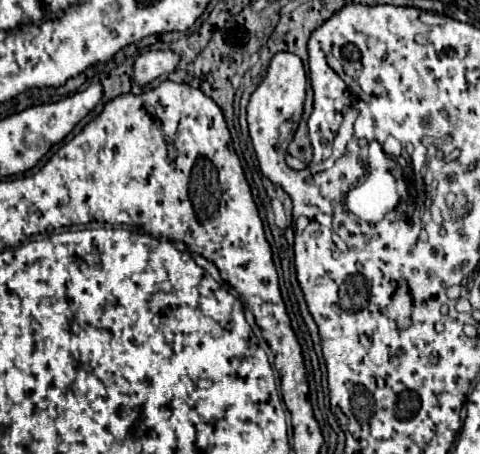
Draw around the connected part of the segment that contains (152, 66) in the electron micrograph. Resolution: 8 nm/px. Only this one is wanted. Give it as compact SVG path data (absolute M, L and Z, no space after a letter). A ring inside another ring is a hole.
M162 50L146 52L134 64L134 80L140 86L144 86L144 84L152 82L156 76L172 72L176 66L178 66L178 56L170 50L166 50L166 52L162 52Z

